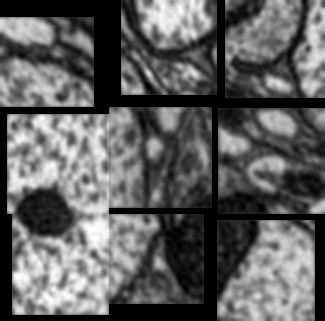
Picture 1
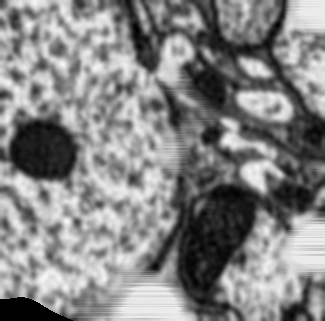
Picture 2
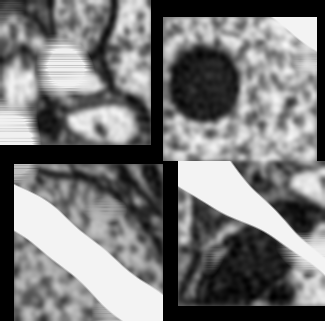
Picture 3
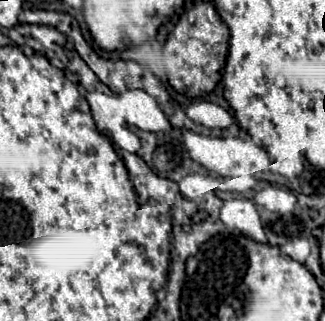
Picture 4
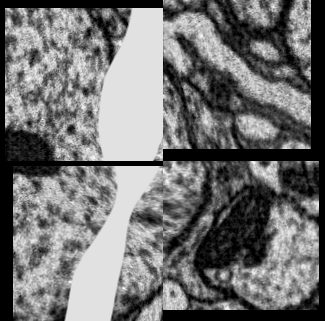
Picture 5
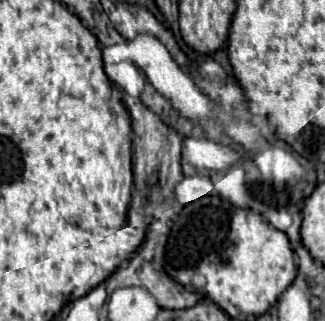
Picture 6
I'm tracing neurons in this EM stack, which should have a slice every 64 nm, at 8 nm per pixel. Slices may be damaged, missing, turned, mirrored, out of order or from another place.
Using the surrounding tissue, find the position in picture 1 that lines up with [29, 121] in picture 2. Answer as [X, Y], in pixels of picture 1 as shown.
[30, 190]

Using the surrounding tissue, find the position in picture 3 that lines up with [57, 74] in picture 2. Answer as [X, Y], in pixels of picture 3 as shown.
[44, 309]

